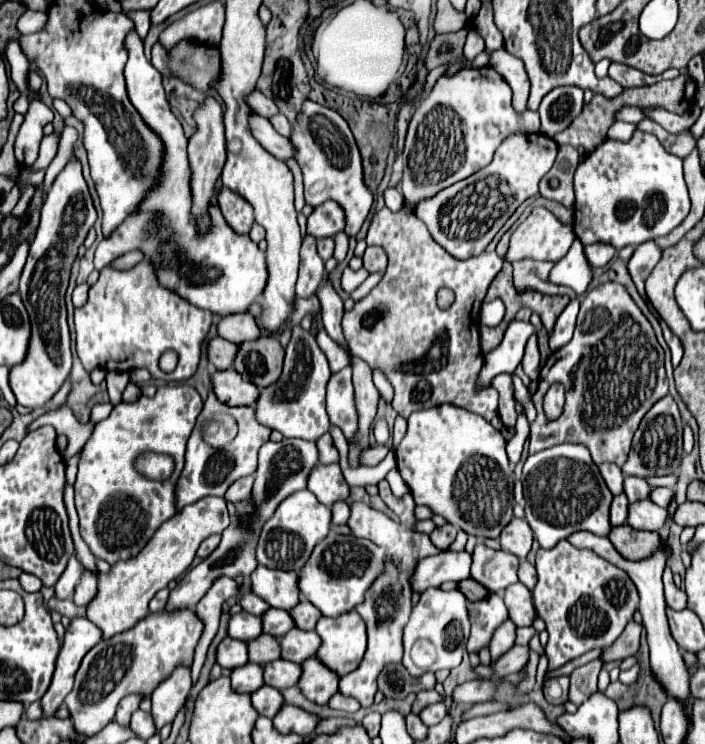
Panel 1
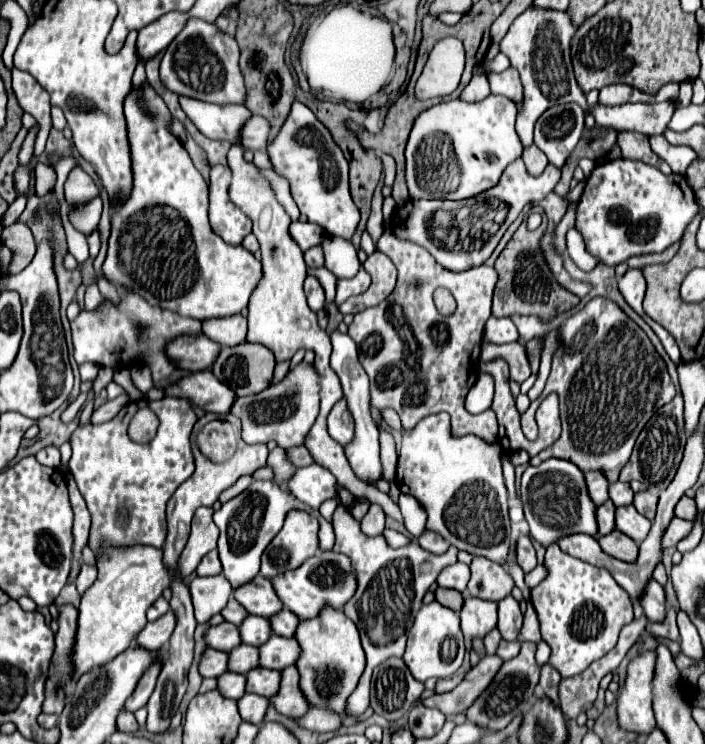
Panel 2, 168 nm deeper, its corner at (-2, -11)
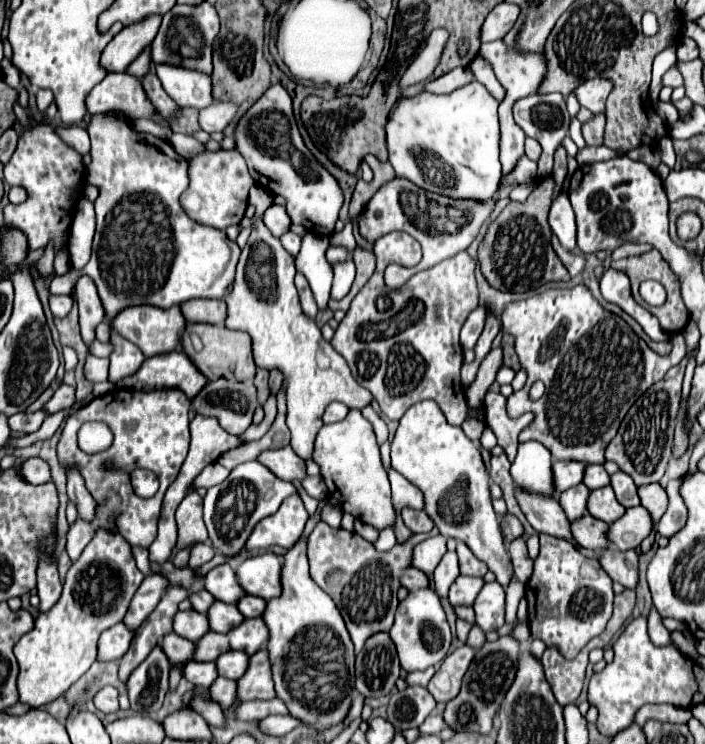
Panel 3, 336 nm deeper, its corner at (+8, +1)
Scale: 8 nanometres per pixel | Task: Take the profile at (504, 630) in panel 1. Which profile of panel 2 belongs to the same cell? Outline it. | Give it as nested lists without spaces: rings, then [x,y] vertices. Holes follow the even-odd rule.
[[[491,630],[487,636],[485,636],[485,648],[487,648],[487,654],[497,654],[497,648],[499,648],[499,642],[501,642],[501,634],[499,630]]]

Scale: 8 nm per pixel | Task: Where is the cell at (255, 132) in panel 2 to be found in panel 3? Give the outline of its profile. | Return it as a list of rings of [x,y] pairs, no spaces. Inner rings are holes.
[[[225,102],[211,104],[211,106],[203,108],[203,110],[199,110],[199,126],[201,126],[201,130],[205,130],[205,132],[221,132],[231,122],[231,118],[235,116],[235,110],[237,110],[235,104],[225,104]]]

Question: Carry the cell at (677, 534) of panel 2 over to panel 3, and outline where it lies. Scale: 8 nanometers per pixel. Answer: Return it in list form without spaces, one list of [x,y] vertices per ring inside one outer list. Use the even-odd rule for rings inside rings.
[[[635,506],[627,508],[619,520],[609,524],[607,540],[615,544],[617,550],[633,550],[649,532],[651,532],[649,512],[645,512],[645,508],[641,506]]]

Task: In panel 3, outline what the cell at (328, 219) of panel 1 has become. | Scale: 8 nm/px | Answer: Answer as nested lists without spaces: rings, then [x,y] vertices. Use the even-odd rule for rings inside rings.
[[[271,204],[271,206],[265,210],[263,222],[265,222],[265,226],[269,228],[269,232],[271,232],[273,236],[277,236],[277,238],[279,238],[281,234],[285,234],[285,232],[289,230],[289,226],[291,226],[289,216],[285,216],[285,208],[283,208],[283,206],[277,206],[277,204]]]

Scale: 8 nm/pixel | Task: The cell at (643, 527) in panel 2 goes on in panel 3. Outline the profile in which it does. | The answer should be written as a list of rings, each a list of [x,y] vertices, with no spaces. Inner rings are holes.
[[[603,486],[589,494],[587,512],[593,518],[611,524],[613,520],[617,520],[617,516],[621,516],[621,512],[625,512],[625,508],[621,508],[621,504],[617,504],[617,498],[613,496],[613,488]]]

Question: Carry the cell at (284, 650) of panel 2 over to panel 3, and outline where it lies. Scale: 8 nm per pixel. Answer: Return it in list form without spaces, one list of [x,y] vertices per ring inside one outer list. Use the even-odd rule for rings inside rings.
[[[261,618],[243,620],[239,626],[235,626],[227,632],[231,650],[241,650],[247,654],[257,652],[265,644],[265,636],[267,636],[265,622]]]

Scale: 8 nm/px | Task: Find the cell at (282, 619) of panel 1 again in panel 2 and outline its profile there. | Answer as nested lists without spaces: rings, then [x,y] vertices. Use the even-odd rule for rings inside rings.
[[[247,616],[247,620],[243,620],[239,630],[243,644],[251,644],[251,646],[263,646],[273,636],[269,620],[261,616]]]

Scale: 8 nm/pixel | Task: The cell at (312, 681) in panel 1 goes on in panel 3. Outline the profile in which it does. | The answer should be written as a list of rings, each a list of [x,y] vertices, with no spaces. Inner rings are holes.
[[[257,650],[249,656],[249,666],[245,674],[237,680],[237,700],[271,700],[275,698],[273,692],[273,680],[269,674],[269,660],[265,656],[265,650]]]

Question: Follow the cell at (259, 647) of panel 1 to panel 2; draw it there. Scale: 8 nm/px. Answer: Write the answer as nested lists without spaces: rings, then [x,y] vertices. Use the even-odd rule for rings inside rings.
[[[241,644],[241,648],[235,648],[235,652],[229,654],[231,654],[231,672],[247,674],[259,666],[259,648],[255,646]]]

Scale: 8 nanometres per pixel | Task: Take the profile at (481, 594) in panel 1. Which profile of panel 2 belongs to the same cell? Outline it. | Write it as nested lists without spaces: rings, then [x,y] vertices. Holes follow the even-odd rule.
[[[437,588],[435,590],[435,596],[437,596],[437,602],[445,604],[447,608],[459,612],[463,608],[463,594],[457,592],[457,590],[445,590],[445,588]]]

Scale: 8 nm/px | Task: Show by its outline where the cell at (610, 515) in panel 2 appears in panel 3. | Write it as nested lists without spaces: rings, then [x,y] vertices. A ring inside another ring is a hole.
[[[577,484],[559,494],[559,504],[569,520],[577,520],[577,516],[585,514],[585,496],[589,496],[589,488],[585,488],[585,484]]]

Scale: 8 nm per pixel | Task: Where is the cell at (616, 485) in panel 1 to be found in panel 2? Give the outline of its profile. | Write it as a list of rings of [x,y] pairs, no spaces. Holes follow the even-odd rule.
[[[587,472],[585,480],[595,504],[605,504],[609,500],[609,480],[601,472]]]

